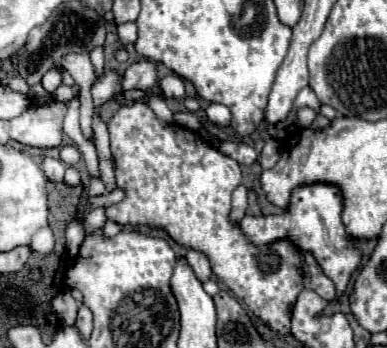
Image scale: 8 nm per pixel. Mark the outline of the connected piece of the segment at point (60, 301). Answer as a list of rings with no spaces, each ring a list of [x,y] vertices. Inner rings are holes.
[[[69,290],[61,292],[59,296],[55,296],[55,300],[53,300],[53,308],[55,308],[57,316],[63,320],[65,326],[75,326],[79,304],[73,300],[73,296],[69,294]]]

